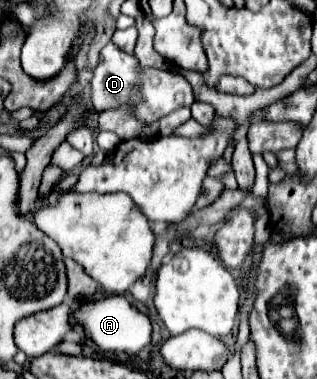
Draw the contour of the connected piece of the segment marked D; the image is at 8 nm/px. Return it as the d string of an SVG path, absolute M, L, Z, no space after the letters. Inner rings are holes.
M109 42L103 50L101 50L101 58L97 68L93 70L93 80L91 80L91 104L97 112L109 110L109 108L117 108L117 106L127 106L129 102L133 102L135 98L141 98L139 102L133 104L133 116L143 122L155 122L171 112L175 112L177 108L183 106L191 106L195 102L193 98L193 90L191 84L169 70L157 70L157 68L141 68L137 58L133 54L125 54L123 50L115 48L113 42Z

